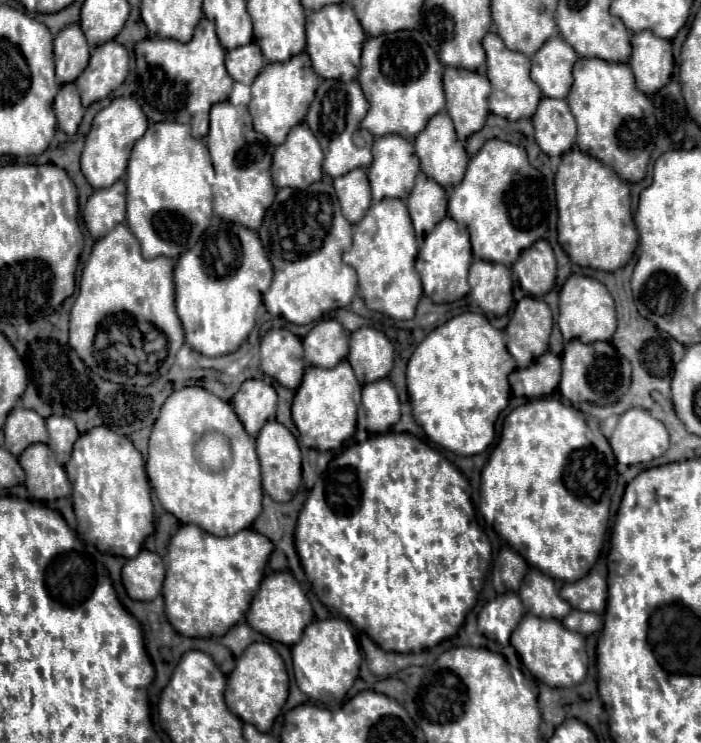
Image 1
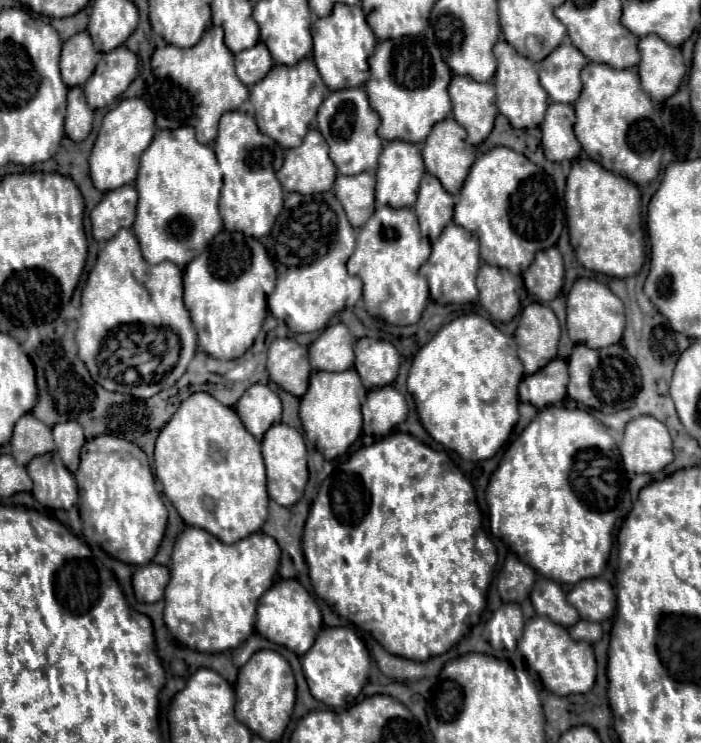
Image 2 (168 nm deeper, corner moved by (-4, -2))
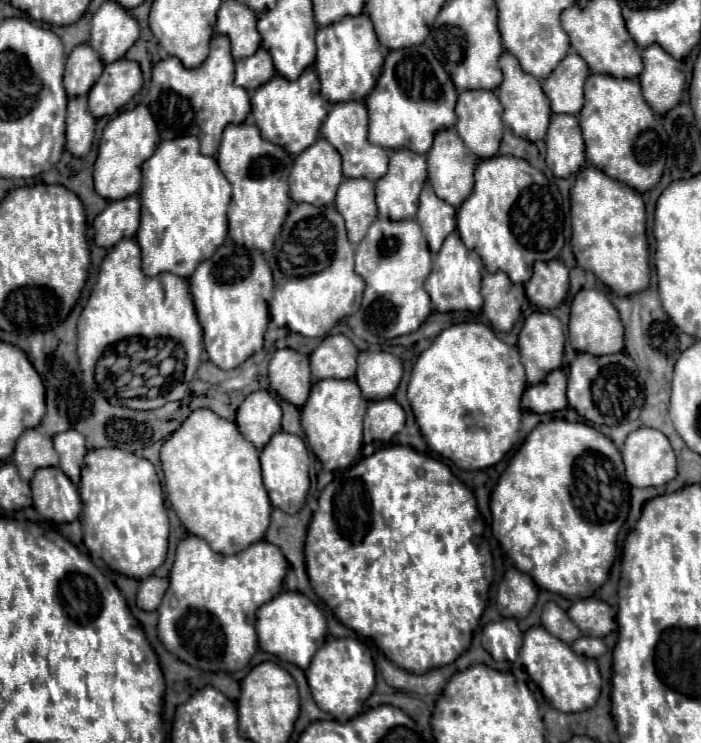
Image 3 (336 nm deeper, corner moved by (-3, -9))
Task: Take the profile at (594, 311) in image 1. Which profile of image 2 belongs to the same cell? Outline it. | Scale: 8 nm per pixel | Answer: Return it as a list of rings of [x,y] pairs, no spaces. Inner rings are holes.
[[[579,278],[575,280],[569,296],[567,296],[567,332],[575,344],[587,344],[591,348],[603,348],[611,344],[619,344],[625,328],[625,310],[623,302],[609,290],[609,286],[591,280]]]

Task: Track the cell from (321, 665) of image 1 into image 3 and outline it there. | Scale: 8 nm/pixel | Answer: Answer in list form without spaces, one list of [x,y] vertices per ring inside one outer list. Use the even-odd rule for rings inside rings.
[[[328,637],[328,641],[318,649],[314,655],[308,671],[308,685],[312,689],[312,697],[316,705],[334,715],[336,721],[350,721],[362,711],[364,701],[372,695],[376,685],[376,669],[370,651],[356,639],[334,639]]]

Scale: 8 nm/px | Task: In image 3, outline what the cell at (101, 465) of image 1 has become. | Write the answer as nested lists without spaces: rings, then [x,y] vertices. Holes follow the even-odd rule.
[[[94,449],[84,459],[78,487],[84,503],[80,517],[83,542],[90,554],[126,577],[150,577],[166,561],[170,535],[162,485],[154,465],[122,449]]]

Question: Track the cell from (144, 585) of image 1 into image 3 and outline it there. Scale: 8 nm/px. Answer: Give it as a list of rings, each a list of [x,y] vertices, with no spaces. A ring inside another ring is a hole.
[[[146,577],[138,589],[138,607],[144,611],[156,611],[164,593],[168,589],[168,579],[162,577]]]

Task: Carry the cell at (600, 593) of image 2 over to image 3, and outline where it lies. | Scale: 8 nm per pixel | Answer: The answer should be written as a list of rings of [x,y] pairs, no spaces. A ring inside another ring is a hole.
[[[598,597],[576,601],[568,615],[588,637],[606,637],[616,631],[616,611]]]

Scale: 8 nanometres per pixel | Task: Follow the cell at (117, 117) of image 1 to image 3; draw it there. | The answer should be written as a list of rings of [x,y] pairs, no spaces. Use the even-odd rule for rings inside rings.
[[[136,105],[134,109],[118,113],[104,129],[100,147],[98,147],[98,159],[94,167],[94,187],[96,193],[104,199],[122,199],[136,195],[142,181],[142,161],[154,153],[158,145],[158,129],[156,121],[152,119],[146,105]]]

